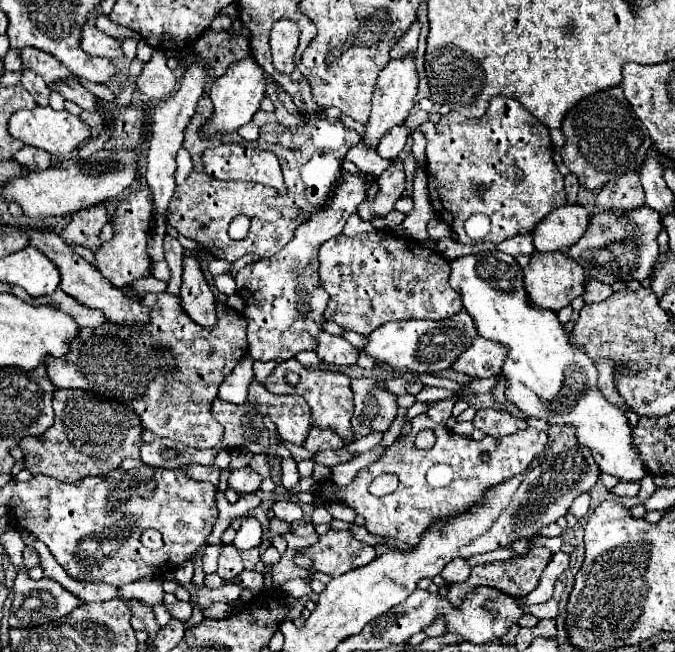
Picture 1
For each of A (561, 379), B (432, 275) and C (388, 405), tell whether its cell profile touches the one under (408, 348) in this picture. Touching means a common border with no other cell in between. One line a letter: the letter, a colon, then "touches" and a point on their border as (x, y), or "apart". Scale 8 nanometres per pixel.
A: touches (472, 318)
B: touches (415, 318)
C: apart

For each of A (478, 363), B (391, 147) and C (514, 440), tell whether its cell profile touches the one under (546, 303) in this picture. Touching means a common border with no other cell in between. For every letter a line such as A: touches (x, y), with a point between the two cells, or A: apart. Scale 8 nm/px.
A: apart
B: apart
C: apart

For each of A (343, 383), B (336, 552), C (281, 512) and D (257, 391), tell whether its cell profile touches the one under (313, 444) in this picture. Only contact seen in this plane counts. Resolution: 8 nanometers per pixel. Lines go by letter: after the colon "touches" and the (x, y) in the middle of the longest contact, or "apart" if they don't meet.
A: touches (334, 430)
B: apart
C: apart
D: touches (307, 436)

